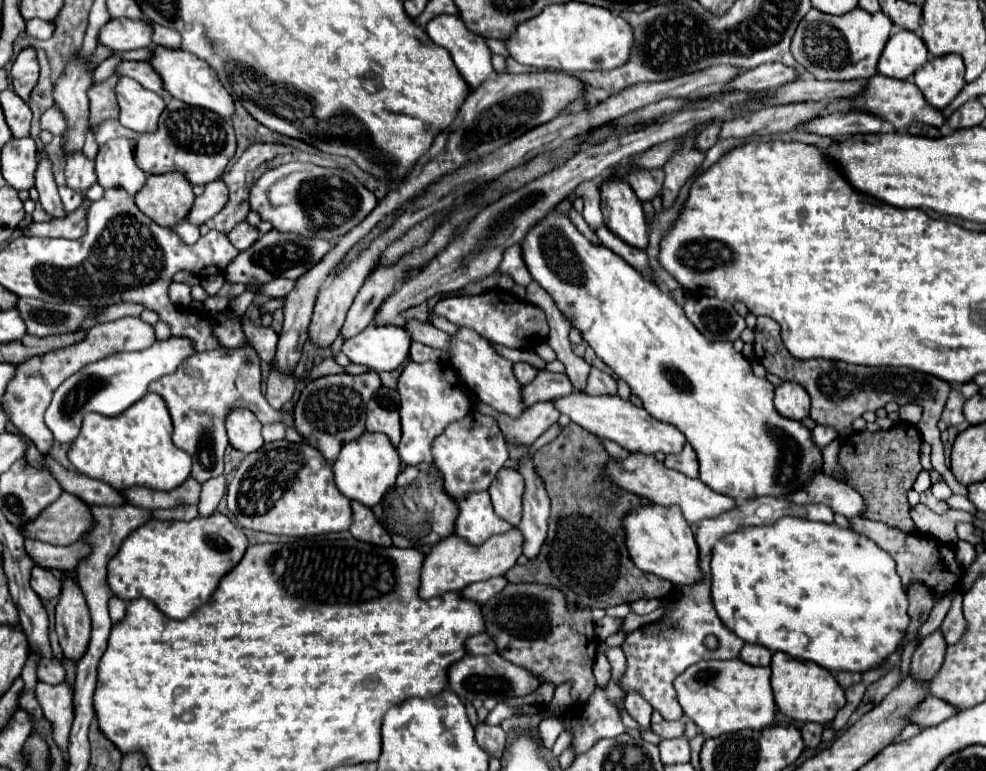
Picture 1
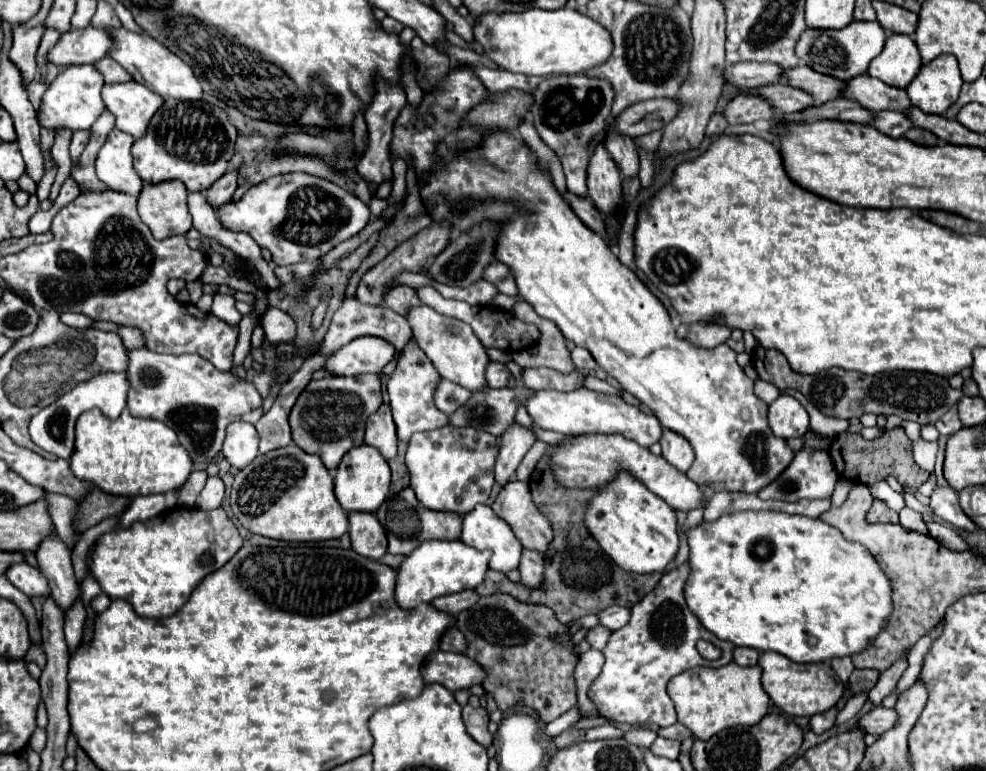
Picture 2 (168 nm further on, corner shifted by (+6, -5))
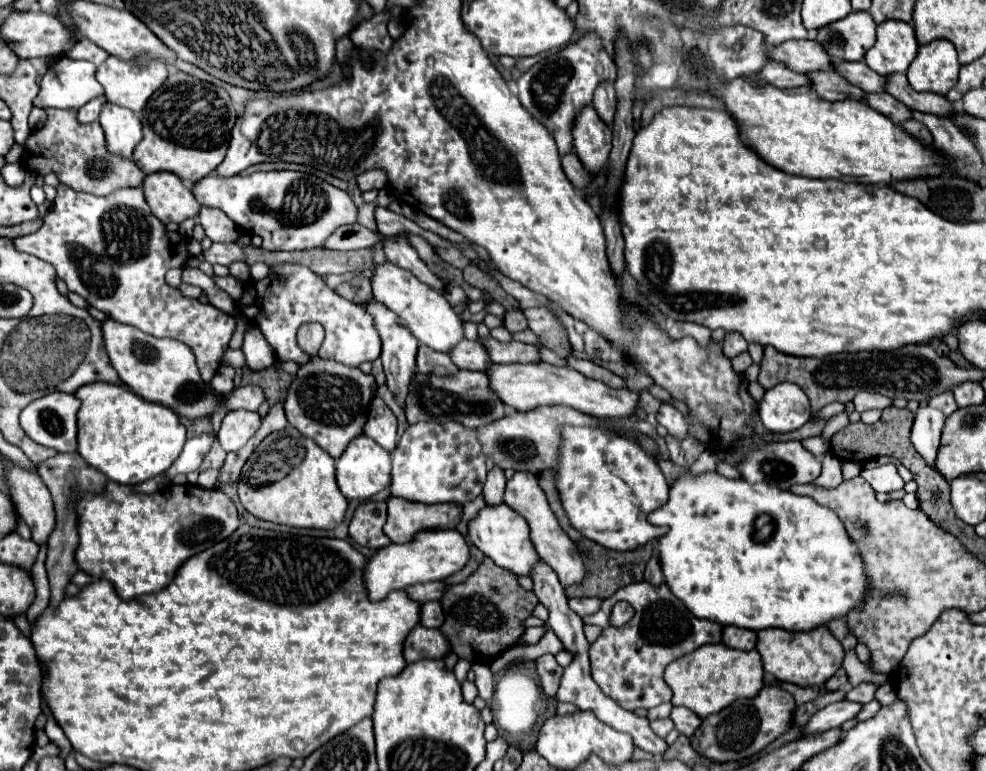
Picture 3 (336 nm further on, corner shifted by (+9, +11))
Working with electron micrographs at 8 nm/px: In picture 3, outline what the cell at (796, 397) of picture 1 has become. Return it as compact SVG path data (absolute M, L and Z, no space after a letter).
M777 384L765 392L759 404L759 418L767 432L793 432L811 418L809 400L795 384Z

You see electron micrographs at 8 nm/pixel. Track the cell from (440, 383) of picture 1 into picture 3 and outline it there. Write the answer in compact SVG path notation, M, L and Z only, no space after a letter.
M375 300L367 302L365 312L373 316L375 328L379 332L379 336L381 336L381 344L383 344L381 346L381 360L383 360L383 368L385 368L385 376L387 376L387 386L397 396L397 402L403 406L405 392L409 390L409 380L413 376L419 342L417 342L417 338L413 338L413 334L407 328L397 324L397 316L393 316L393 312L389 312L381 302L375 302Z

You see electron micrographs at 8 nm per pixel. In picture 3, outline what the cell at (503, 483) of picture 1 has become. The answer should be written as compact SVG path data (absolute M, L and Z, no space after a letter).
M529 472L515 474L507 482L507 488L505 488L505 504L509 508L513 508L521 518L527 520L527 524L531 528L531 540L533 540L533 544L535 544L541 560L547 562L555 570L555 574L559 576L561 586L567 588L569 584L581 584L583 578L585 578L585 566L583 566L581 554L579 554L575 542L559 528L559 522L557 522L555 514L549 508L547 496L545 496L545 492L539 486L537 476L529 474Z

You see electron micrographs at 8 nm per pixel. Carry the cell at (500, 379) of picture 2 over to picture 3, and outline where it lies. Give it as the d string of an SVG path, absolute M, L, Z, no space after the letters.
M461 340L459 344L455 344L449 354L451 362L457 368L467 368L467 370L485 370L491 360L487 356L487 352L481 348L481 344L477 340Z

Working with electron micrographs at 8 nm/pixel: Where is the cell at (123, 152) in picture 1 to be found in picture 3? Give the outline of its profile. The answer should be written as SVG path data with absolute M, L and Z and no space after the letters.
M107 102L101 110L99 122L107 136L107 148L123 158L131 158L133 148L141 140L141 120L127 108Z

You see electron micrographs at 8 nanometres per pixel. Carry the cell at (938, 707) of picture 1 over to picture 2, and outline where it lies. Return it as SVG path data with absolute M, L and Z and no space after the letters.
M876 706L872 712L862 716L858 722L858 726L864 728L868 734L884 734L892 730L896 724L898 724L896 710L888 710L884 706Z

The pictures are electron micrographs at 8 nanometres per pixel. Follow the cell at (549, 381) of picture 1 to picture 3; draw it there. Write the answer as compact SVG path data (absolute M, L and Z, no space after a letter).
M415 370L405 398L405 416L409 424L429 422L429 420L443 424L455 420L465 428L475 430L481 424L485 424L485 420L497 420L497 416L503 414L505 414L505 406L501 406L501 402L489 392L485 372L473 372L473 370L459 370L453 376L421 374Z

